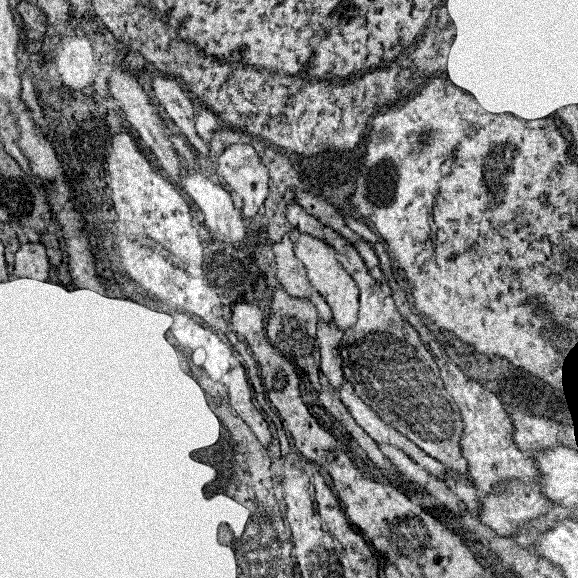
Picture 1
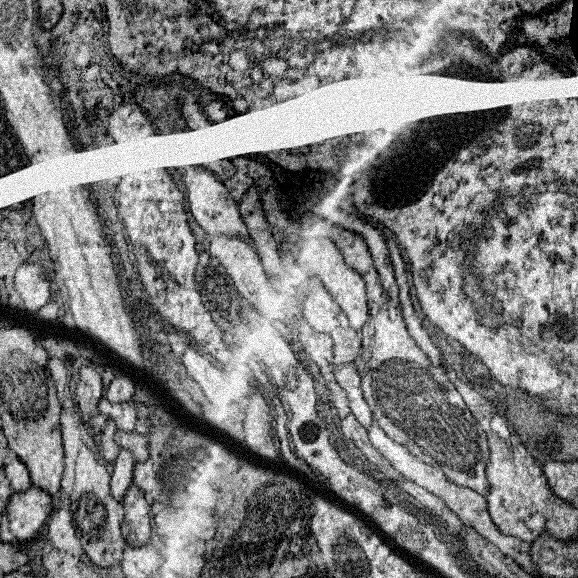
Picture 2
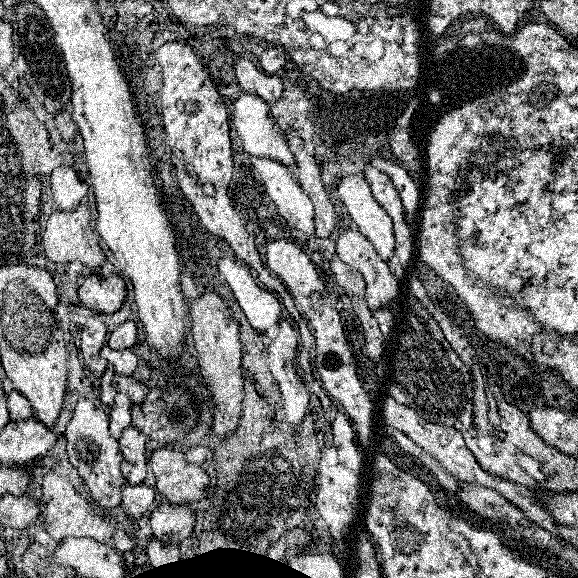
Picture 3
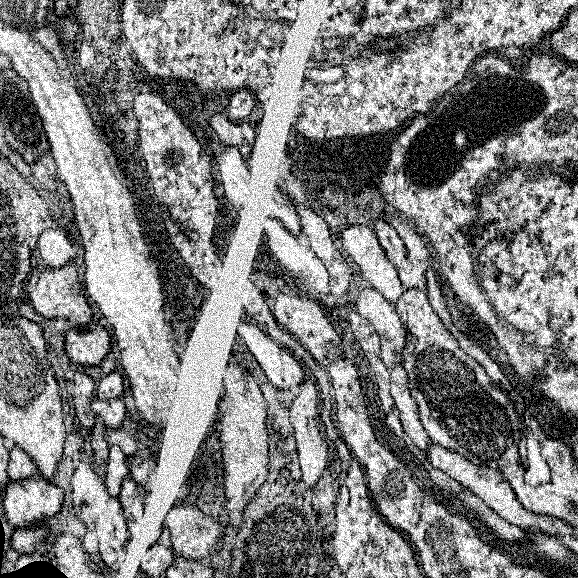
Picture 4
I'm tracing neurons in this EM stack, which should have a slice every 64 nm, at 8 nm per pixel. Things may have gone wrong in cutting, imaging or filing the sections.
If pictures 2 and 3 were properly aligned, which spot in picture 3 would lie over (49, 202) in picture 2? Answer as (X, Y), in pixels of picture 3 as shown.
(88, 101)

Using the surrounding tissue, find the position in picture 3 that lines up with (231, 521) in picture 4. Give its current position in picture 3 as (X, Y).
(212, 466)

